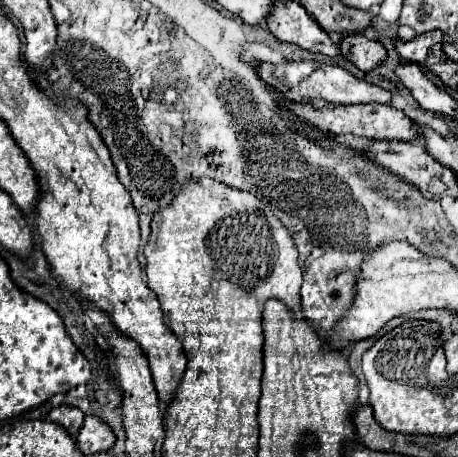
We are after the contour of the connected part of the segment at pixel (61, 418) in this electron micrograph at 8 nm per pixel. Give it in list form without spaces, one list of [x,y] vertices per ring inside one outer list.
[[[60,405],[58,409],[52,409],[50,411],[50,419],[58,425],[62,425],[72,437],[78,435],[78,431],[82,429],[82,423],[84,423],[84,413],[76,407],[70,407],[70,405]]]

